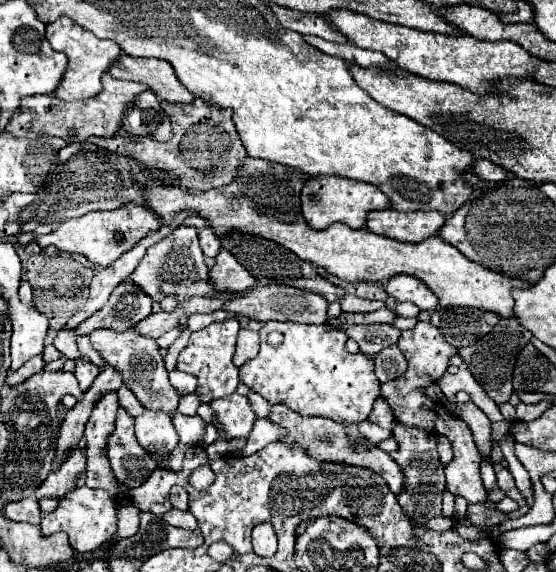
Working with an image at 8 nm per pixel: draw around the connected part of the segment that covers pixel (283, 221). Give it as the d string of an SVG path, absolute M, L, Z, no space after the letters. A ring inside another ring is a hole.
M248 157L230 185L210 189L206 193L190 193L172 187L170 183L160 183L160 177L156 177L156 173L150 171L144 197L146 203L164 221L170 221L172 215L182 209L192 209L196 215L208 219L208 225L216 235L226 235L230 231L260 235L264 239L284 245L300 259L312 261L344 281L386 283L390 277L398 273L414 275L434 291L442 307L462 305L492 311L500 317L514 317L512 291L532 287L522 279L500 275L496 271L482 267L476 261L470 261L454 245L446 243L440 237L430 237L422 243L402 243L390 237L370 233L366 229L354 231L342 223L334 223L328 229L316 231L302 217L300 201L296 199L296 195L300 195L300 189L302 179L296 179L296 175L292 175L288 169L284 171L284 165Z

